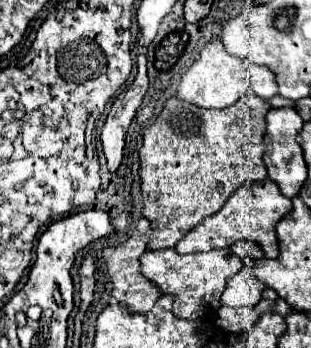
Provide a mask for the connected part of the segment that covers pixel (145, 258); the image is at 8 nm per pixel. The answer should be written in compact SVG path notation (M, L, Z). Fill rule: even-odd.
M175 249L145 251L141 255L141 273L163 293L173 295L173 315L179 319L199 319L213 315L221 303L219 297L225 291L229 277L241 269L241 259L229 249L217 249L209 253L177 255Z

